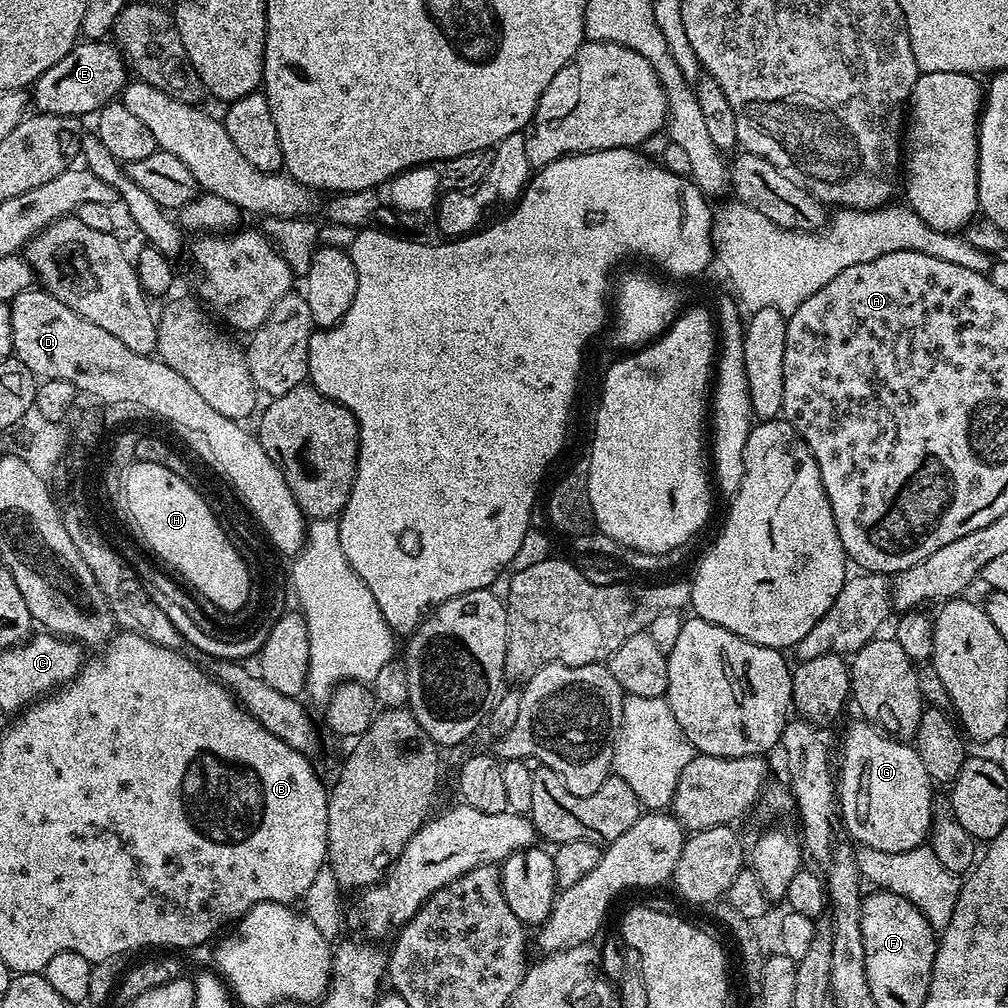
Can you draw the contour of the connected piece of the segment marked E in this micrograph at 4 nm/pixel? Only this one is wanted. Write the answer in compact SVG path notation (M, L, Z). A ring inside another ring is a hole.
M107 39L84 40L77 42L62 62L54 62L46 74L37 78L30 88L30 100L37 113L84 118L87 112L95 114L104 105L113 103L123 93L129 79L129 65L115 43Z

